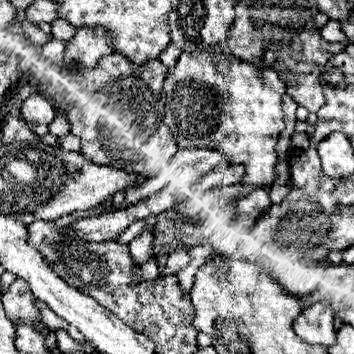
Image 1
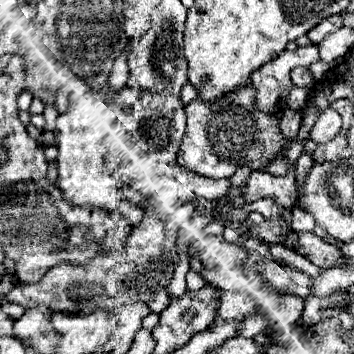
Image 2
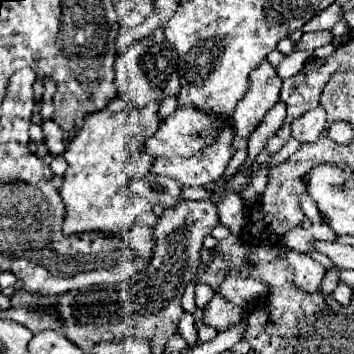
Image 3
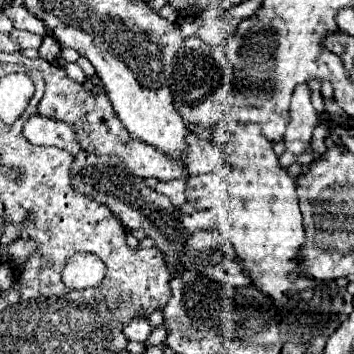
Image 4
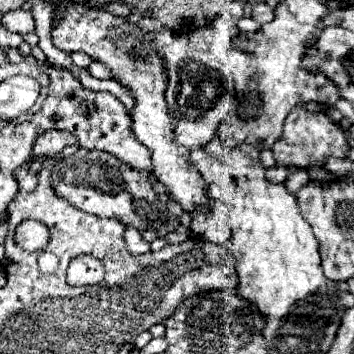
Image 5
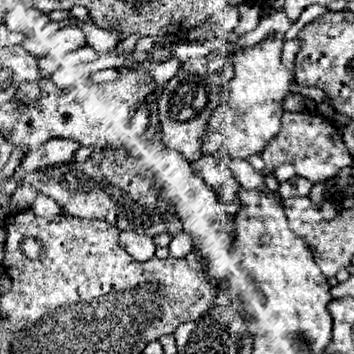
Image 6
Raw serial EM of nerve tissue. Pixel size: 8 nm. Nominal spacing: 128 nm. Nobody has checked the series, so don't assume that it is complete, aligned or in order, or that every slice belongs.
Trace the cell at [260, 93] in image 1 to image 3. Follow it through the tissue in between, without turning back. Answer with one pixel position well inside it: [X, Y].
[104, 160]

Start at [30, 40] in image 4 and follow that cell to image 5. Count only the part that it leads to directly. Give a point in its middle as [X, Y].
[3, 36]

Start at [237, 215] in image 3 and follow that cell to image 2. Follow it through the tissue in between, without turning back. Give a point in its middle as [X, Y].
[261, 185]

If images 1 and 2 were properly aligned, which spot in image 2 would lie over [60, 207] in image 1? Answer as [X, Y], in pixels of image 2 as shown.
[308, 214]

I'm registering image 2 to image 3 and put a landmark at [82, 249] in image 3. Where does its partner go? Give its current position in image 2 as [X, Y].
[72, 238]

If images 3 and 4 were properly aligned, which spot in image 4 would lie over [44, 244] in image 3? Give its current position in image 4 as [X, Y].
[309, 244]

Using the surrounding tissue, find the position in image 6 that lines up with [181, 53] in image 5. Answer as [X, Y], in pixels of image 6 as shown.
[177, 48]

